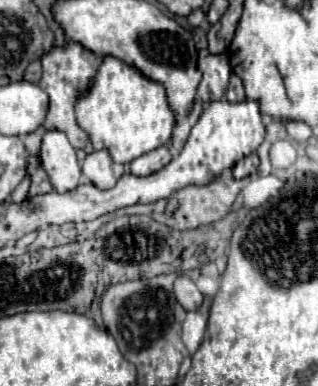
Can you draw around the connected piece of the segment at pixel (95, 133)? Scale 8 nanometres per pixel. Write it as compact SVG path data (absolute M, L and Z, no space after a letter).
M114 56L104 58L90 94L78 100L76 116L80 126L88 132L94 150L108 148L110 156L122 164L164 146L172 138L176 124L164 88Z

